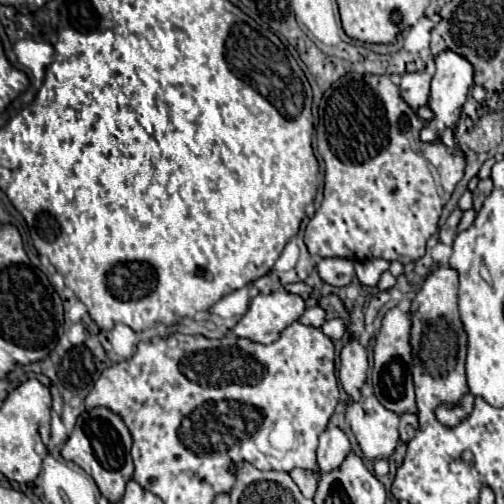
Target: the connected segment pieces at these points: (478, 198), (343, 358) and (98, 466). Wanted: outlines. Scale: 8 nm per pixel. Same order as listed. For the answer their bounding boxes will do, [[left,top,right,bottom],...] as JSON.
[[474,179,492,211],[340,339,368,401],[62,407,134,503]]

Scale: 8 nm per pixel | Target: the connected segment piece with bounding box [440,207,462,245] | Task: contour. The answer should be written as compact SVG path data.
M456 207L456 209L450 213L448 221L440 227L440 241L442 241L442 243L452 245L454 235L456 235L456 227L458 227L460 219L462 219L462 209L460 209L460 207Z

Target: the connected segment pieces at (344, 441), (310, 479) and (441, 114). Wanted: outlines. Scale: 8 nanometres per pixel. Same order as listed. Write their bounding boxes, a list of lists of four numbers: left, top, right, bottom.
[[318,427,352,471],[290,469,318,499],[420,49,472,141]]

